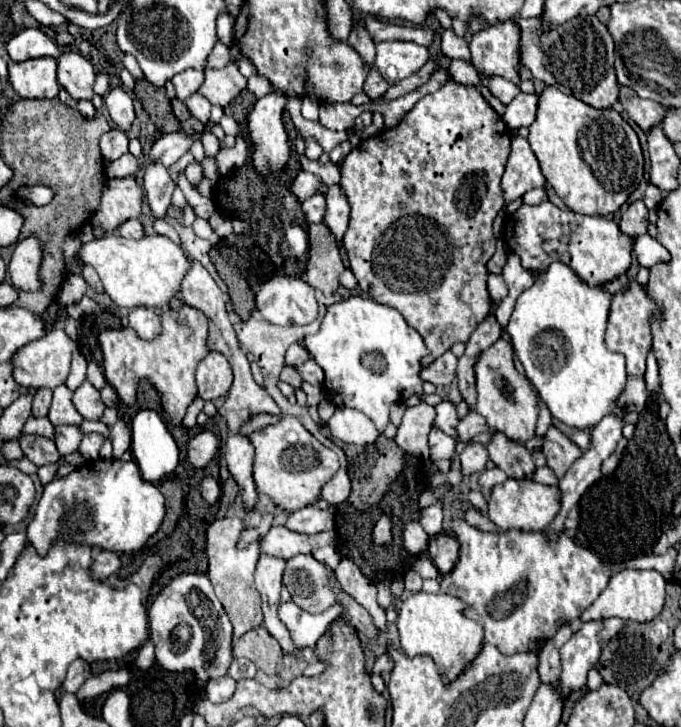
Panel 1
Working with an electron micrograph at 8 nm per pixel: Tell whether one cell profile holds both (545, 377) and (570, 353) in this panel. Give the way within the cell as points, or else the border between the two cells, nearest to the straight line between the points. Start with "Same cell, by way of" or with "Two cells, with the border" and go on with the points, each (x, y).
Same cell, by way of (561, 355)

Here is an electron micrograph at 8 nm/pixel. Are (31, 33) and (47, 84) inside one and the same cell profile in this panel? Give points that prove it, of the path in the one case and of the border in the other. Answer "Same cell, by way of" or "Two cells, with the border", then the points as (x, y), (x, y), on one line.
Two cells, with the border (11, 61), (25, 62), (26, 60), (31, 60), (34, 58), (45, 57), (57, 59)

